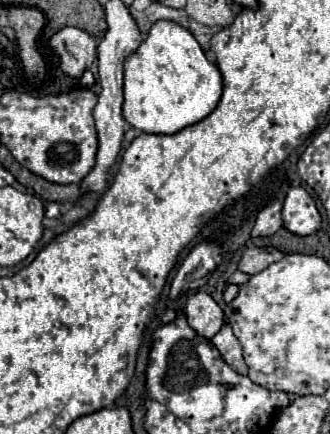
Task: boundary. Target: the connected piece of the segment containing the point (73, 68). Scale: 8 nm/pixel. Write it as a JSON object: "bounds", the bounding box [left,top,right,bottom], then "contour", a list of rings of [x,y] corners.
{"bounds":[49,28,97,78],"contour":[[[61,28],[49,38],[49,48],[59,56],[63,72],[73,78],[81,78],[97,58],[95,40],[81,28]]]}

